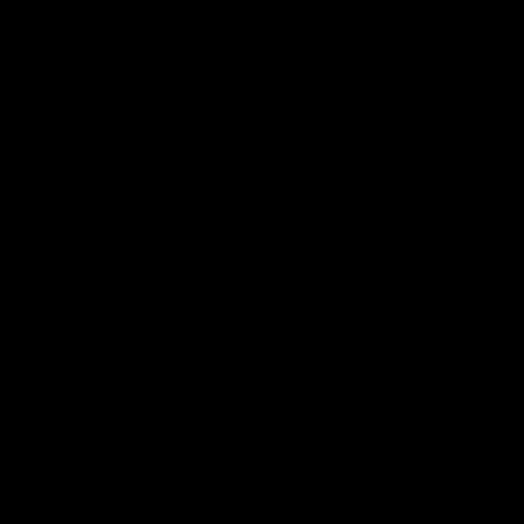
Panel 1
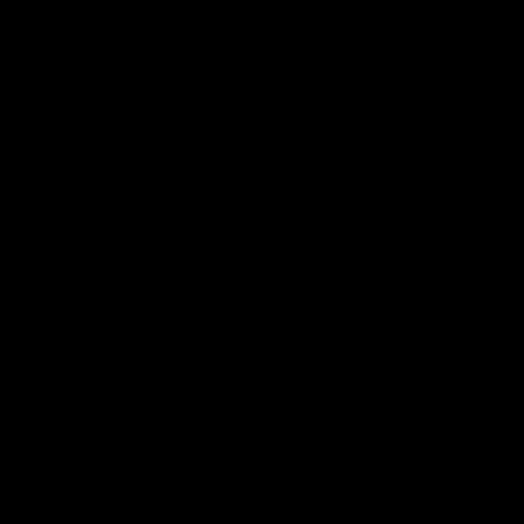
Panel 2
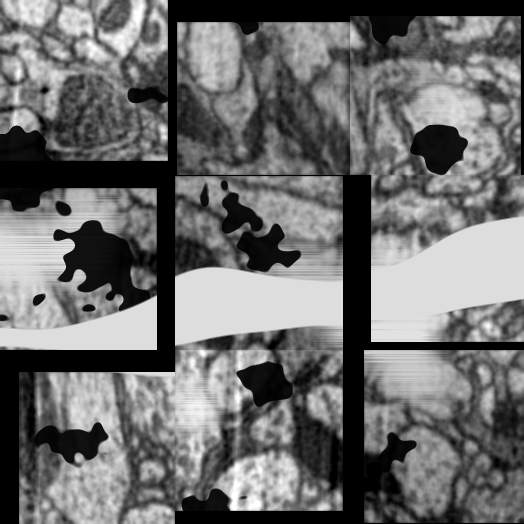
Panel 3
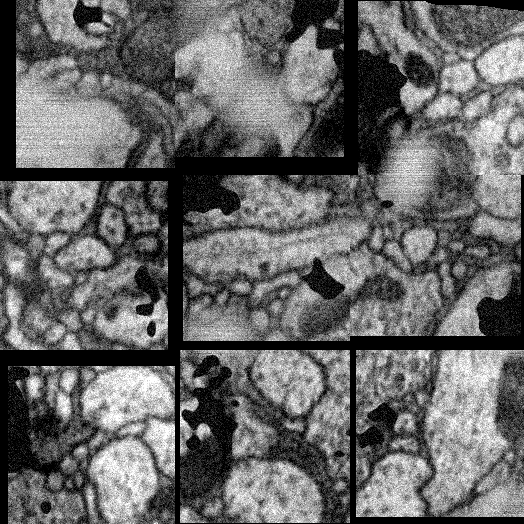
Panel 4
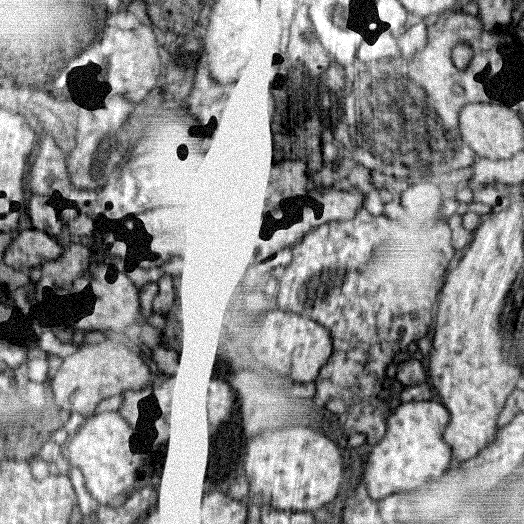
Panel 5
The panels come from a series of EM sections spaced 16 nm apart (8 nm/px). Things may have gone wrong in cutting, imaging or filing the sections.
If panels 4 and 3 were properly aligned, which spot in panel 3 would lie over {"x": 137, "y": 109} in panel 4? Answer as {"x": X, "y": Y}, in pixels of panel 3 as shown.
{"x": 403, "y": 83}

